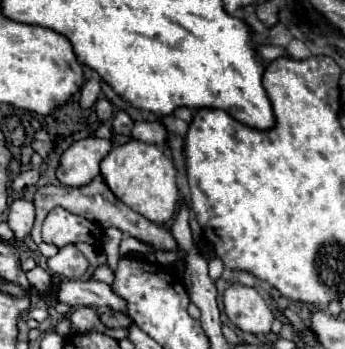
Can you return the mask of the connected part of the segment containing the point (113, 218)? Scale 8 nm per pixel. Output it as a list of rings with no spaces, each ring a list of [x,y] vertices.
[[[101,181],[99,185],[89,185],[89,189],[85,187],[65,187],[65,185],[45,185],[45,187],[37,189],[35,193],[35,225],[33,225],[33,241],[39,245],[41,243],[41,225],[43,225],[43,219],[47,217],[47,213],[55,207],[63,207],[75,215],[81,215],[85,219],[89,219],[91,223],[107,229],[107,227],[115,227],[123,233],[129,233],[131,237],[139,239],[141,243],[153,247],[153,249],[159,249],[159,251],[177,251],[177,241],[173,239],[171,231],[163,225],[157,225],[157,223],[151,223],[149,219],[145,219],[143,215],[135,213],[133,209],[129,209],[127,205],[123,205],[121,201],[117,199],[107,199],[109,195],[109,187]]]

